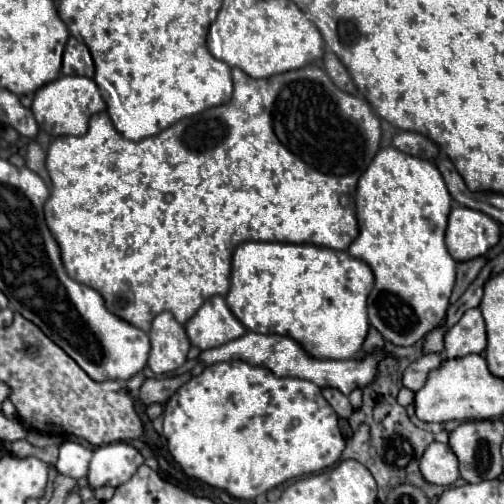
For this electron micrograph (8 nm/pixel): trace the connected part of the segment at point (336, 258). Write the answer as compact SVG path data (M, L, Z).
M243 242L235 248L231 268L231 288L225 296L229 310L251 332L287 334L303 342L303 350L313 358L353 358L369 334L367 296L373 288L371 268L347 252L319 248L311 244Z

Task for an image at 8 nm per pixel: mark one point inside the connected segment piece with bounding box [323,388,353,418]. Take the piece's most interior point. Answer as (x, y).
(339, 402)

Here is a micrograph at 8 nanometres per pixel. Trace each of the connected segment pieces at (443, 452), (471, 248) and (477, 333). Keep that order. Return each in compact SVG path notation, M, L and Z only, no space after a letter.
M433 442L425 450L423 458L419 460L419 468L425 480L431 484L449 486L459 478L457 456L447 444L441 444L441 442Z
M457 206L449 214L445 244L455 262L467 262L483 256L499 242L499 224L477 210Z
M471 308L463 318L445 334L445 356L461 358L467 354L485 352L485 322L479 308Z

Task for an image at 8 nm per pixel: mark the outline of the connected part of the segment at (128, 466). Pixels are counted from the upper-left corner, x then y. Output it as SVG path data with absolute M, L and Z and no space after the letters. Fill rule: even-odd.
M127 442L99 446L93 452L89 464L87 474L89 488L97 490L101 486L119 486L127 482L141 464L143 464L141 452Z

